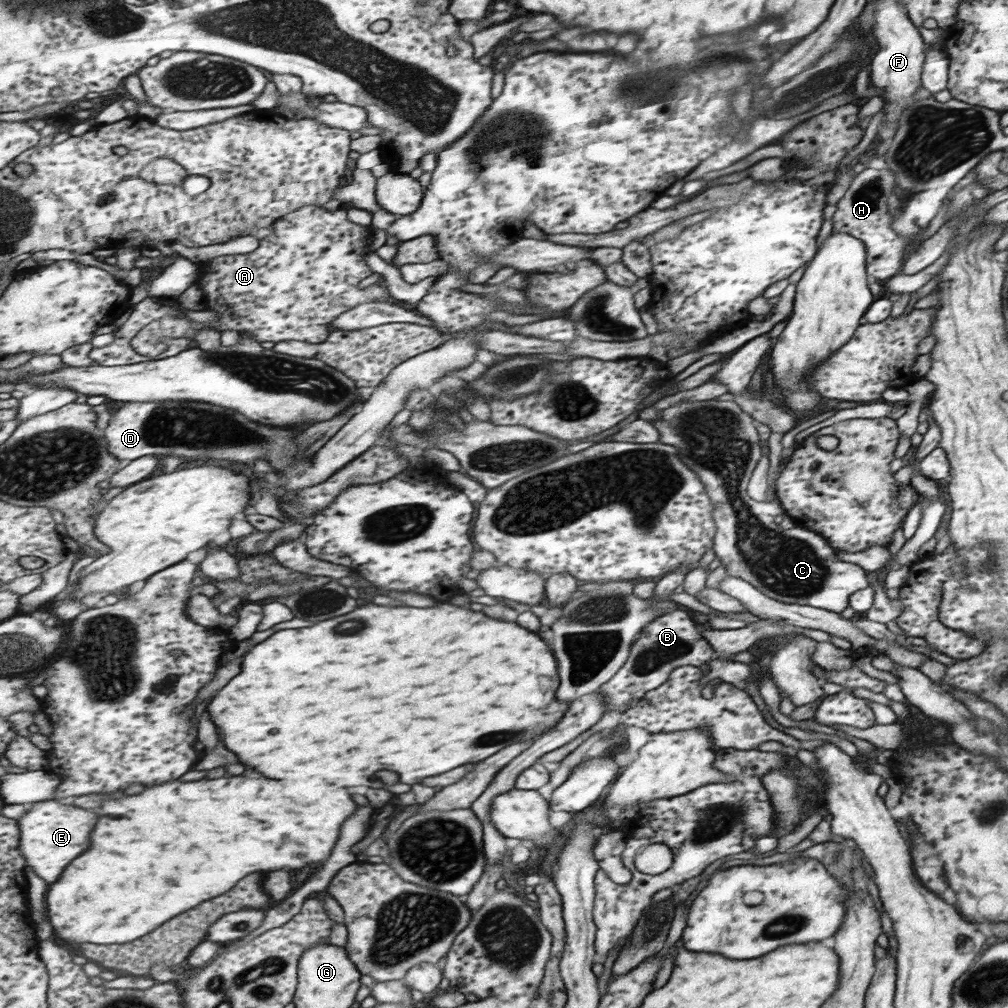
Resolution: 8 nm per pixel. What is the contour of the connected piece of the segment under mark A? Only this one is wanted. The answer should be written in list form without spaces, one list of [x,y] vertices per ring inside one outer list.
[[[308,204],[295,212],[290,212],[276,220],[275,232],[259,240],[259,246],[254,251],[248,254],[219,256],[203,272],[203,276],[199,278],[201,286],[198,288],[200,287],[205,295],[207,308],[218,313],[216,321],[199,323],[185,317],[164,316],[159,320],[153,320],[151,324],[146,324],[133,340],[129,340],[129,344],[142,356],[147,358],[158,356],[167,348],[167,345],[160,341],[161,337],[193,339],[193,336],[205,327],[213,328],[219,333],[223,330],[235,330],[239,334],[246,332],[254,336],[257,342],[276,343],[283,340],[301,340],[311,344],[325,342],[333,332],[330,324],[348,310],[366,302],[392,300],[389,290],[382,281],[365,288],[359,286],[365,278],[373,274],[373,268],[367,264],[363,255],[365,250],[371,250],[372,235],[371,226],[359,226],[351,222],[345,208],[331,211]]]

